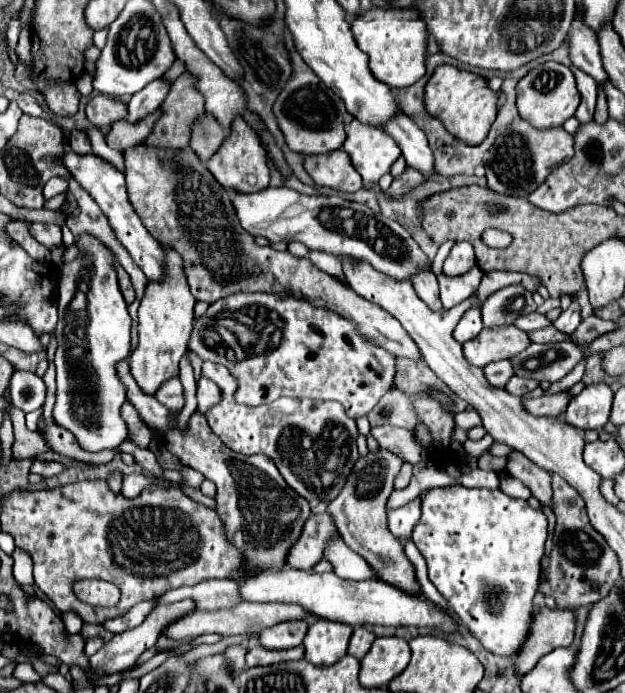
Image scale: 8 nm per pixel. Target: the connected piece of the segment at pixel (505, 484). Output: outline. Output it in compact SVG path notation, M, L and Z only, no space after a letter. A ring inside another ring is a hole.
M500 476L500 490L502 490L504 494L508 494L508 496L514 496L514 498L524 498L524 500L530 498L530 488L524 486L524 484L522 484L518 478L514 478L514 476L510 476L510 478L502 478L502 476Z

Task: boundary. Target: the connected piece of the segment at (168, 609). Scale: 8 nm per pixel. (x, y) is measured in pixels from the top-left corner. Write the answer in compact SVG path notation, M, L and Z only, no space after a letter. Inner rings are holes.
M182 600L182 602L176 602L176 604L170 604L170 606L158 606L150 612L150 616L140 624L136 626L134 630L126 630L122 634L116 634L108 644L104 644L94 656L90 656L90 668L94 668L94 672L102 672L102 676L112 676L112 674L118 674L130 666L136 664L136 660L140 658L142 652L146 652L148 648L152 648L158 640L158 636L162 634L164 626L174 620L176 616L184 616L186 612L192 612L194 610L194 604L192 600Z

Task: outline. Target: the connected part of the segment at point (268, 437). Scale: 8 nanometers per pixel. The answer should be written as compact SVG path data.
M204 362L202 376L216 382L222 392L222 400L204 416L214 434L230 450L244 456L264 454L272 458L286 484L290 484L290 488L294 488L294 492L306 500L330 502L334 496L338 496L350 476L350 468L354 468L354 460L360 458L356 448L356 422L346 416L338 402L280 398L274 404L250 408L234 400L238 380L234 380L226 366Z

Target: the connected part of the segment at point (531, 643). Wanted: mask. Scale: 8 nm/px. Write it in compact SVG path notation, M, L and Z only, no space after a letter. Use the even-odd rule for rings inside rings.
M540 606L534 614L532 632L524 642L524 648L514 658L518 674L530 672L536 662L552 652L556 646L570 646L576 632L576 614L574 610L550 610Z

